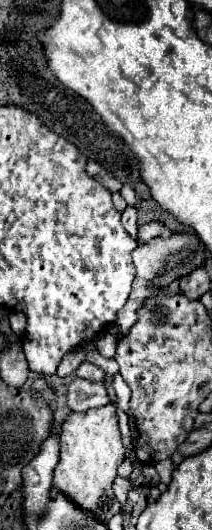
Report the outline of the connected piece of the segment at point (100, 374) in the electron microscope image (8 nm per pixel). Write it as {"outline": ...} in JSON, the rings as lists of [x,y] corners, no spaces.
{"outline":[[[83,362],[83,364],[77,368],[77,376],[87,378],[87,380],[95,380],[95,382],[103,382],[103,384],[105,384],[105,380],[107,380],[107,374],[105,374],[99,366],[89,364],[89,362]]]}

